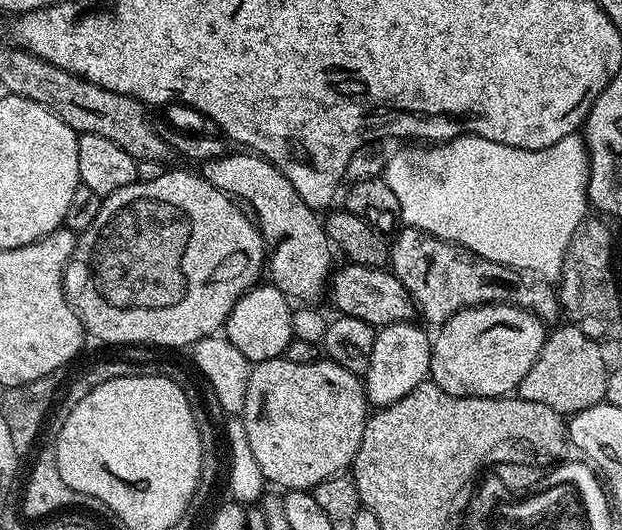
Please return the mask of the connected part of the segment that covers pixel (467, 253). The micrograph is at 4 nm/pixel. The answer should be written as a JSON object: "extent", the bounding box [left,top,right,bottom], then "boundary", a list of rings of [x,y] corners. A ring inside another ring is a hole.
{"extent":[388,228,561,327],"boundary":[[[402,228],[402,233],[392,239],[389,248],[388,268],[396,276],[400,283],[410,293],[416,312],[421,313],[433,324],[440,327],[449,317],[455,315],[461,309],[475,308],[481,305],[517,305],[535,314],[545,313],[553,315],[553,311],[561,311],[559,303],[553,303],[558,294],[553,291],[541,293],[542,278],[536,277],[526,269],[516,269],[495,263],[491,259],[483,259],[475,255],[470,249],[464,249],[461,245],[452,245],[449,241],[440,241],[438,237],[432,237],[422,229]]]}

